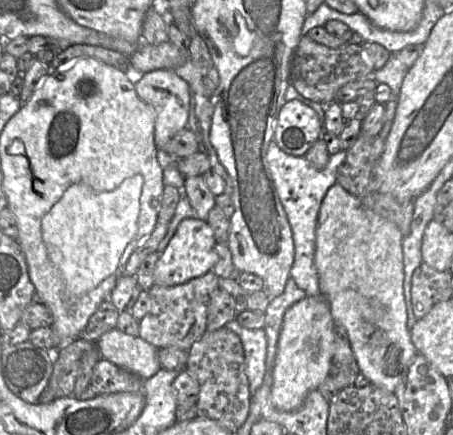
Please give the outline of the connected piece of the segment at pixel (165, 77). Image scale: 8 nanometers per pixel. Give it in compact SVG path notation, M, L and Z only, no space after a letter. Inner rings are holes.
M158 69L145 73L135 84L139 97L147 103L155 113L155 144L158 148L158 161L164 168L170 160L176 160L165 151L169 140L181 129L188 127L190 109L189 84L179 77L174 70Z

